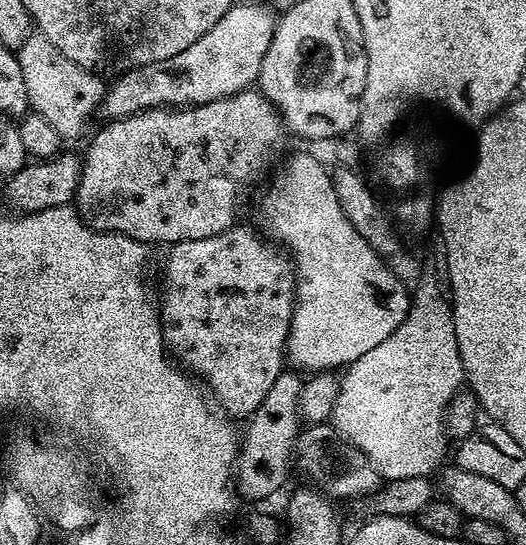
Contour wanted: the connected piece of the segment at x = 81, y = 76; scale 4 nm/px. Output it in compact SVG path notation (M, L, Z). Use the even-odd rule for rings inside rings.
M34 31L16 55L27 85L30 107L43 114L63 136L79 131L92 116L95 105L98 107L104 101L107 86L97 77L100 75L64 56L41 31Z

